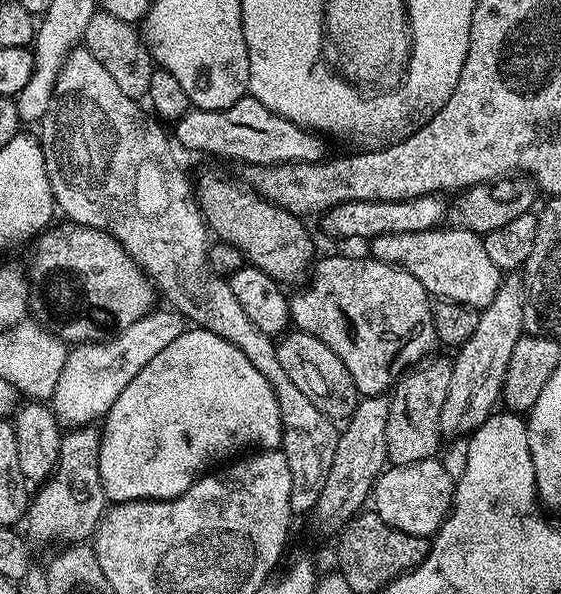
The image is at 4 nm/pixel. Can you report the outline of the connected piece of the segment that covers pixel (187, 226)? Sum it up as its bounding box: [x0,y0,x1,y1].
[38,45,340,516]

